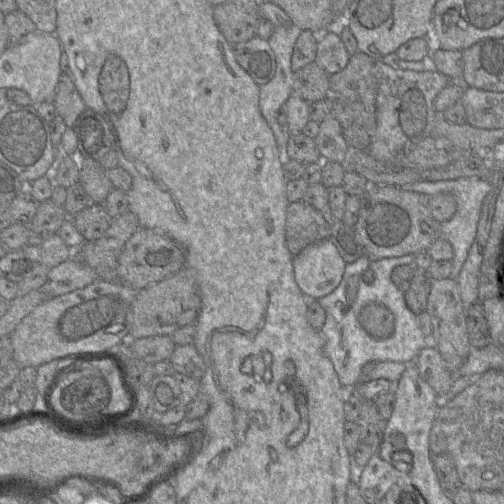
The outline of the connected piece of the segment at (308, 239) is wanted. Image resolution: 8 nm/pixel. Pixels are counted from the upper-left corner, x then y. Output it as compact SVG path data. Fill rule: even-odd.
M303 200L288 204L285 240L293 256L312 243L329 239L330 234L331 226L313 206Z

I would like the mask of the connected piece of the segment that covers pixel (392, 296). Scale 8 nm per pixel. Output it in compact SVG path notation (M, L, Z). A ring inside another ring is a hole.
M413 254L399 257L383 258L370 261L365 255L352 263L346 263L344 275L340 284L330 294L317 299L326 312L326 319L319 330L324 339L324 353L331 360L341 385L345 389L353 389L360 381L379 378L396 383L406 368L405 363L414 362L419 352L431 344L431 337L427 337L418 325L418 318L406 305L404 292L392 281L392 271L401 265L414 265ZM370 269L374 274L374 281L366 283L363 274ZM367 362L378 362L369 376L363 378L362 367Z

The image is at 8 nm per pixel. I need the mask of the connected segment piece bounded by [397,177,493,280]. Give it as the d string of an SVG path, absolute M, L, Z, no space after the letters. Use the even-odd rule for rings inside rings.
M464 177L452 180L441 180L437 182L421 181L405 186L397 186L402 189L408 189L413 192L432 196L437 193L446 193L452 195L456 200L456 212L447 221L442 222L440 226L441 237L445 238L454 251L452 261L452 272L449 278L457 280L460 270L468 256L469 249L476 237L477 225L480 219L480 213L483 201L492 189L492 183L478 177Z

